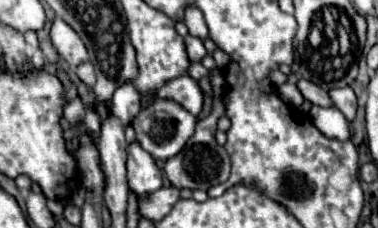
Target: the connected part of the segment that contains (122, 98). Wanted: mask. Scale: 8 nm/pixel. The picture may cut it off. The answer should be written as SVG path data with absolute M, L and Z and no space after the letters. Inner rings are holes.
M128 80L126 84L122 84L122 88L116 88L112 96L112 110L124 126L128 126L132 118L140 112L140 92L134 80Z

